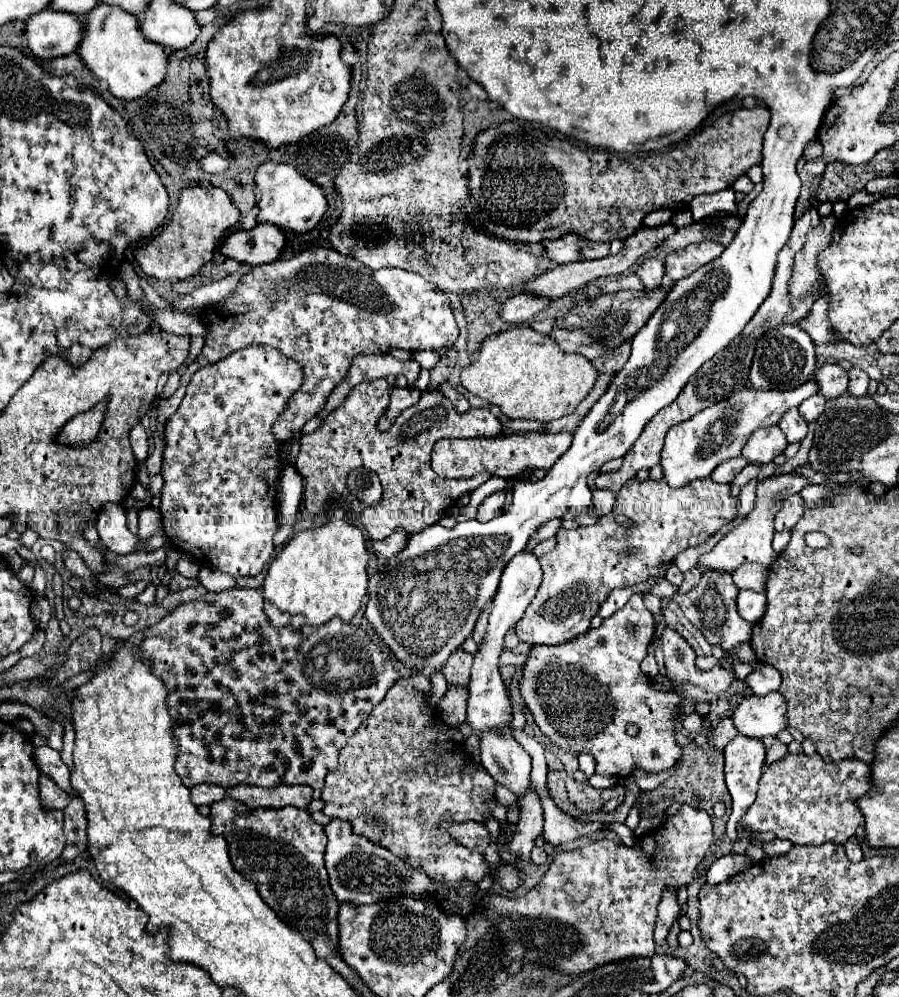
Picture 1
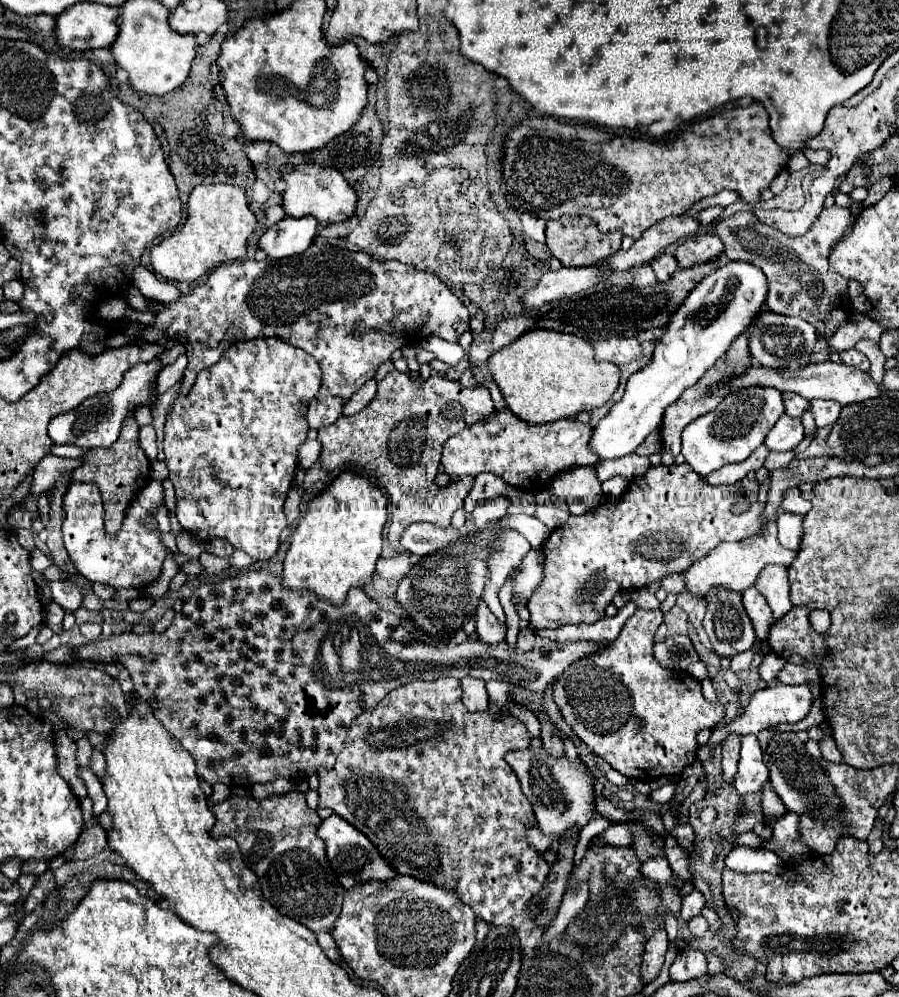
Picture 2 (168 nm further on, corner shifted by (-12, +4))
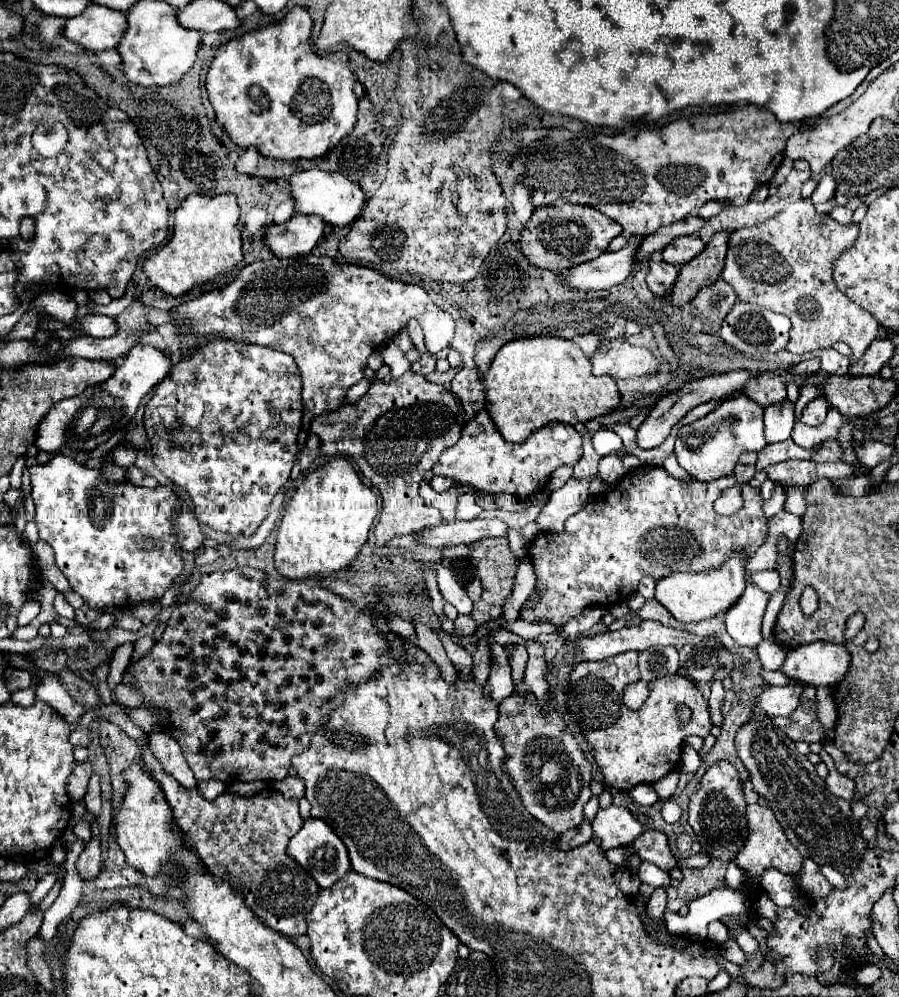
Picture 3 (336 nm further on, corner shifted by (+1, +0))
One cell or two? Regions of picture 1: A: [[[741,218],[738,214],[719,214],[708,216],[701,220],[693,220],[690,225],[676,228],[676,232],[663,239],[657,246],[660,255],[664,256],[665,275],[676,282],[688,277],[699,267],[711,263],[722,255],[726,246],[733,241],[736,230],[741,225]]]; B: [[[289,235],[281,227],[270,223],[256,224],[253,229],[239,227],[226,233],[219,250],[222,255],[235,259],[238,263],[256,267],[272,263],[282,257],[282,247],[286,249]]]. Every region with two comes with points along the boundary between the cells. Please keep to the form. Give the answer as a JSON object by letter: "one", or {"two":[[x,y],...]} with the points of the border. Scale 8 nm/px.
{"A":{"two":[[724,248],[718,242],[704,239],[701,242],[693,243],[663,255]]},"B":"one"}

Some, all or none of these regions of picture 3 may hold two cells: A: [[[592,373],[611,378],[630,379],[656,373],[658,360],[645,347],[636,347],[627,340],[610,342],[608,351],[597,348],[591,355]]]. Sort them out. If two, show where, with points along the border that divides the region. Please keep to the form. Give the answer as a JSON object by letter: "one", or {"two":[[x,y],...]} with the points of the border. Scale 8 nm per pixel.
{"A":"one"}

